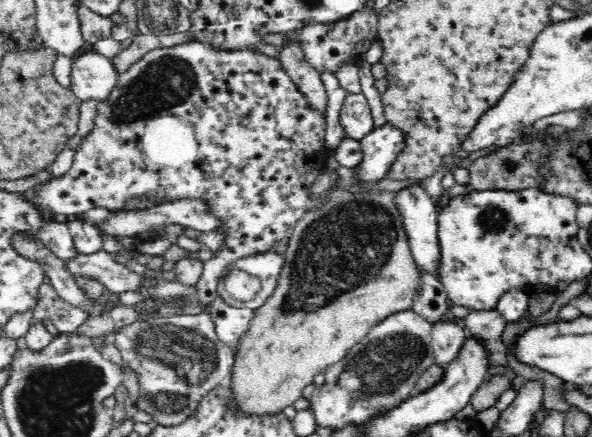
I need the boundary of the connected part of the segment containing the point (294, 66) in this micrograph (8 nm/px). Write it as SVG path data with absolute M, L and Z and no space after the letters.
M298 32L285 33L286 43L280 49L278 57L281 66L303 94L309 109L325 115L327 113L327 89L319 72L313 69L304 59L304 53L298 41Z

